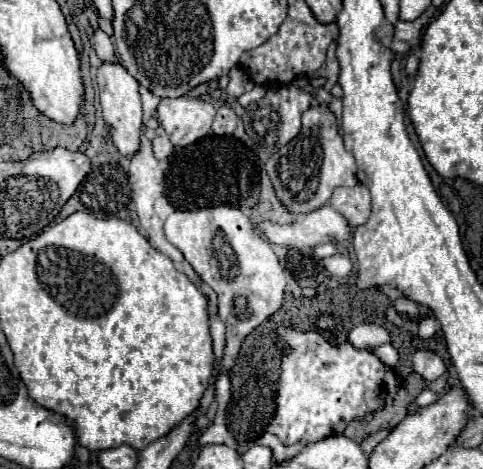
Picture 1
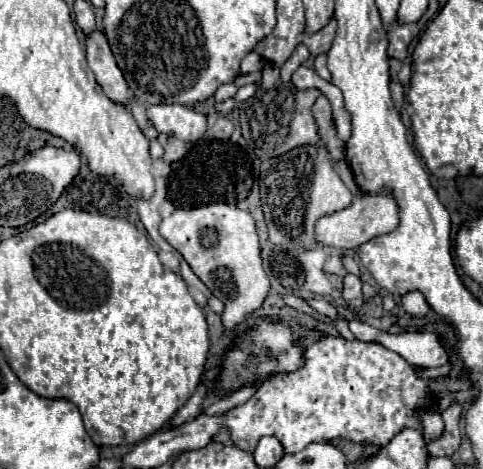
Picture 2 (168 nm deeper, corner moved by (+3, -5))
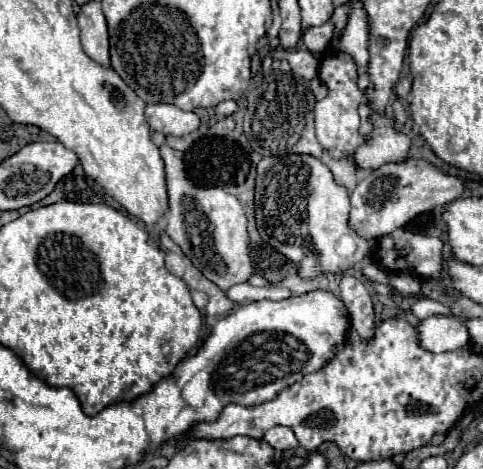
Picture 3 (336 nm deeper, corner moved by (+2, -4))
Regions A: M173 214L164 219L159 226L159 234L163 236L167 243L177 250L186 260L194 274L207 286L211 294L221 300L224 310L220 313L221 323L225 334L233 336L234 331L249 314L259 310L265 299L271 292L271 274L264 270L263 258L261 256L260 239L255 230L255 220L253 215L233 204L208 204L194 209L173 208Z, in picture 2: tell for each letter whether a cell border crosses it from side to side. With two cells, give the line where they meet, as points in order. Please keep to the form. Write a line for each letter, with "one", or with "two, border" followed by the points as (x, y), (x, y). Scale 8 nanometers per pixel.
A: one

